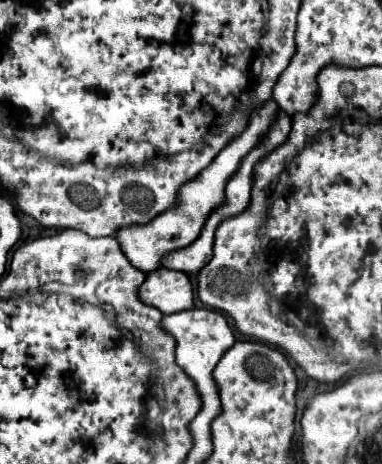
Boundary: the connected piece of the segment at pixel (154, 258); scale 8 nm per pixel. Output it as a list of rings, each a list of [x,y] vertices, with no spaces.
[[[275,101],[265,103],[261,109],[255,109],[255,113],[251,113],[249,125],[247,129],[233,139],[215,159],[213,163],[203,169],[203,173],[199,173],[197,179],[185,183],[179,191],[179,207],[161,213],[159,217],[155,217],[155,221],[147,223],[147,225],[131,225],[131,227],[123,227],[117,233],[117,241],[123,247],[123,253],[127,255],[127,259],[131,261],[131,265],[135,265],[137,269],[149,273],[161,267],[161,261],[175,249],[185,249],[187,245],[191,245],[191,241],[195,241],[199,237],[199,233],[203,231],[203,225],[207,221],[207,215],[213,213],[213,209],[217,209],[223,201],[225,201],[225,185],[227,181],[235,175],[235,169],[239,169],[239,161],[251,151],[255,149],[255,145],[259,145],[259,137],[263,137],[263,133],[267,133],[267,129],[271,129],[271,121],[275,119],[275,113],[279,113],[279,107],[275,105]]]

